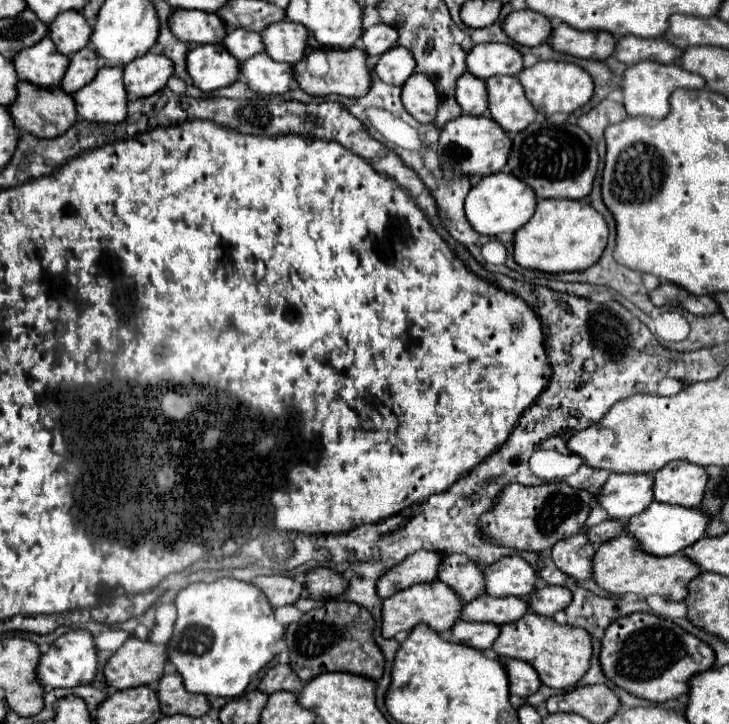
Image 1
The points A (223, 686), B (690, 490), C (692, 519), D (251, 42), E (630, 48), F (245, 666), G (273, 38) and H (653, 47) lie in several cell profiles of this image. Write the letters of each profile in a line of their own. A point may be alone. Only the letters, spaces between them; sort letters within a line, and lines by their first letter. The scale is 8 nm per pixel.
A F
B
C
D
E H
G

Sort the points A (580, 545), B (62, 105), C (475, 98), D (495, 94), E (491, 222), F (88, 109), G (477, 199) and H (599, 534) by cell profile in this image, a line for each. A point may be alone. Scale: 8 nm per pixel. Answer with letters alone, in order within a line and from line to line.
A
B
C
D
E G
F
H

